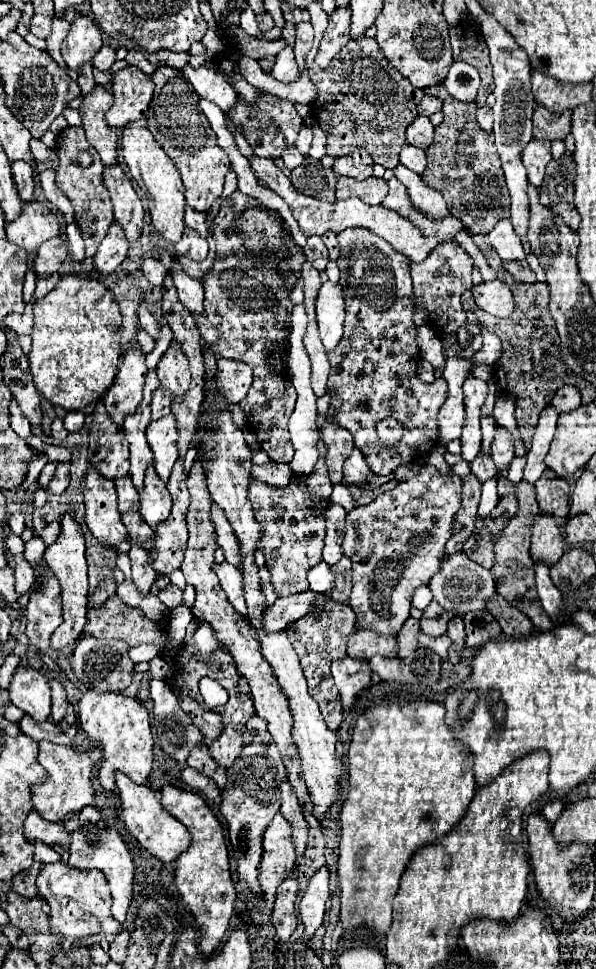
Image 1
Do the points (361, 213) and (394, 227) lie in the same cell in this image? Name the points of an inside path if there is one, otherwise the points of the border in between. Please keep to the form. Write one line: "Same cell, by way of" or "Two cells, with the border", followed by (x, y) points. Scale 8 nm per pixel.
Same cell, by way of (377, 225)

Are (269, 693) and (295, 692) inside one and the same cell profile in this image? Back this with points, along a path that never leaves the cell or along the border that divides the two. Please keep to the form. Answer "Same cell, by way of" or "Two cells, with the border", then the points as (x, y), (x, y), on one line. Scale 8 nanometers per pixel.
Two cells, with the border (260, 641), (260, 648), (264, 658), (272, 667), (273, 673), (288, 699), (293, 718), (291, 733), (300, 759), (301, 772)

